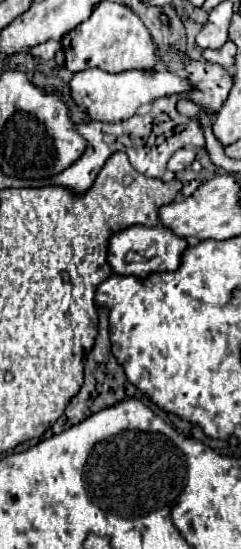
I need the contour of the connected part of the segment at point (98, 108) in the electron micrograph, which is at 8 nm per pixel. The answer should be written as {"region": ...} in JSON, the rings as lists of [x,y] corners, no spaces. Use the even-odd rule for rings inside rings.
{"region":[[[87,69],[79,71],[71,79],[71,95],[75,103],[85,109],[91,119],[97,121],[125,121],[135,115],[135,109],[143,103],[151,103],[159,97],[171,97],[177,93],[193,91],[193,83],[185,77],[179,77],[171,71],[123,71],[123,73],[107,73],[103,69]]]}

